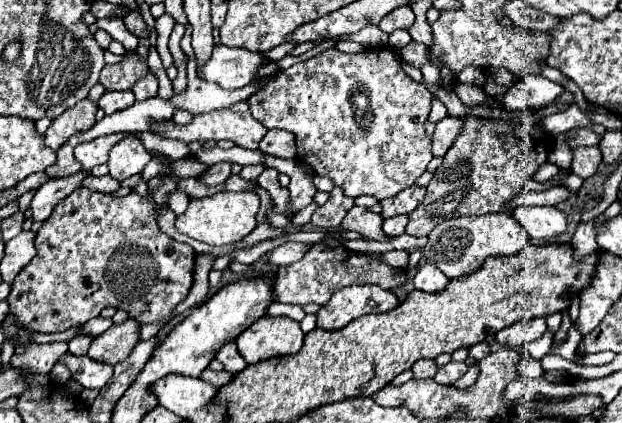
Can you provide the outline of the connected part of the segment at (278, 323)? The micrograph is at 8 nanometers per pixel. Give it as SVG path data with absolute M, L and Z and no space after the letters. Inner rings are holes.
M264 315L236 337L236 345L244 361L250 365L262 359L298 353L302 347L302 339L304 333L298 321L292 321L288 317Z

